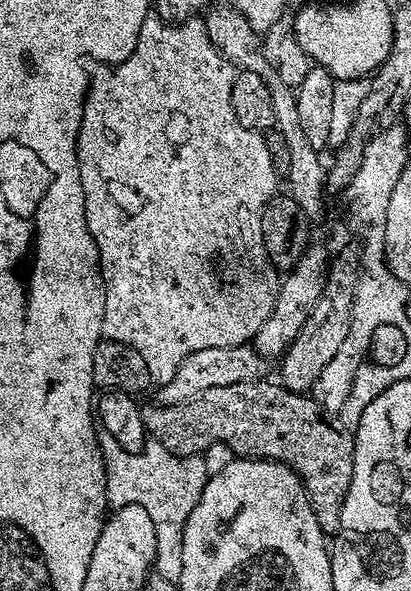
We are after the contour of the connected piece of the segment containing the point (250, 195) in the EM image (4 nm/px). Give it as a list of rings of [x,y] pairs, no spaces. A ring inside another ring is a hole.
[[[188,19],[184,25],[184,45],[176,37],[159,37],[156,33],[141,33],[134,51],[118,65],[101,68],[101,73],[93,72],[90,77],[88,96],[84,99],[82,127],[76,140],[76,158],[82,179],[84,214],[86,227],[100,256],[98,272],[104,283],[104,314],[102,315],[102,334],[114,343],[126,343],[134,347],[150,371],[157,386],[170,383],[174,371],[194,351],[206,347],[234,347],[249,344],[255,338],[258,327],[276,308],[278,273],[271,261],[262,239],[262,211],[268,206],[271,197],[277,196],[278,178],[270,151],[266,151],[264,133],[246,129],[234,115],[232,106],[232,82],[234,69],[222,56],[213,38],[204,30],[200,19]]]

